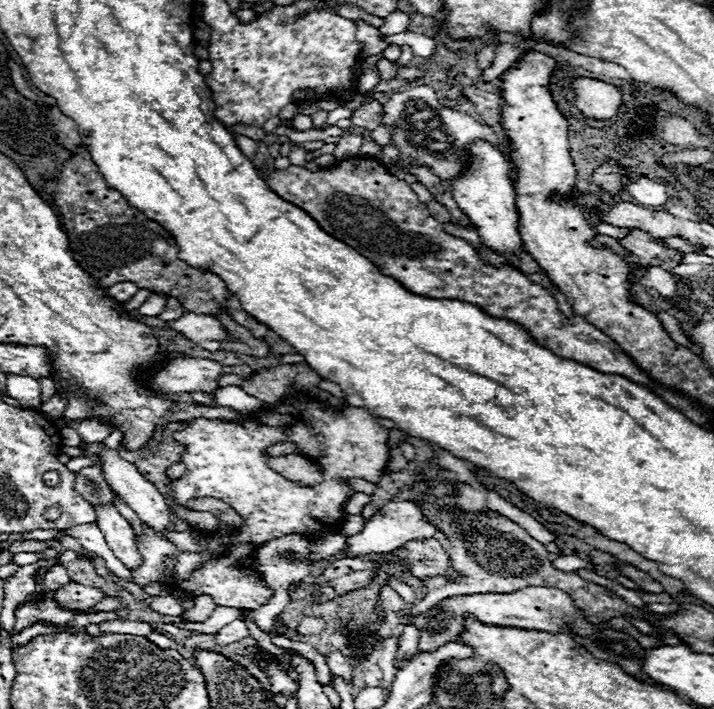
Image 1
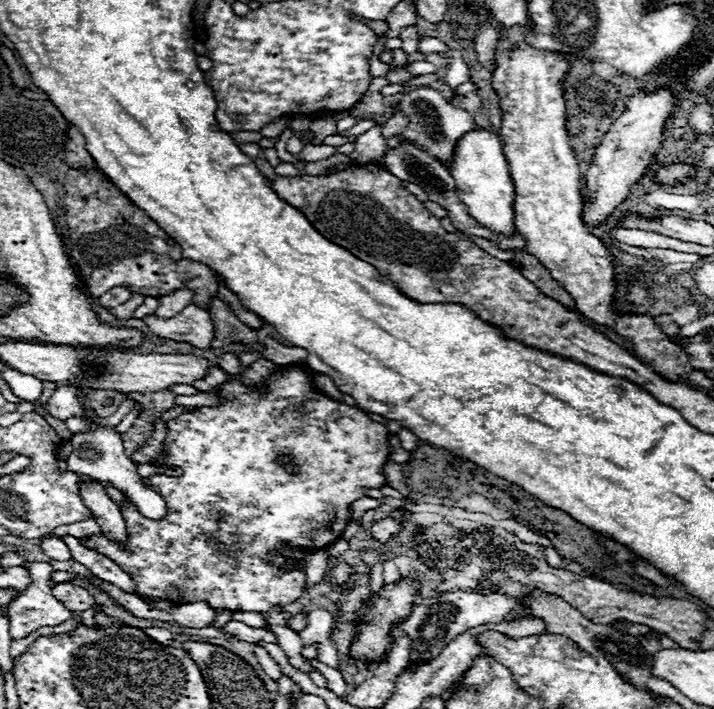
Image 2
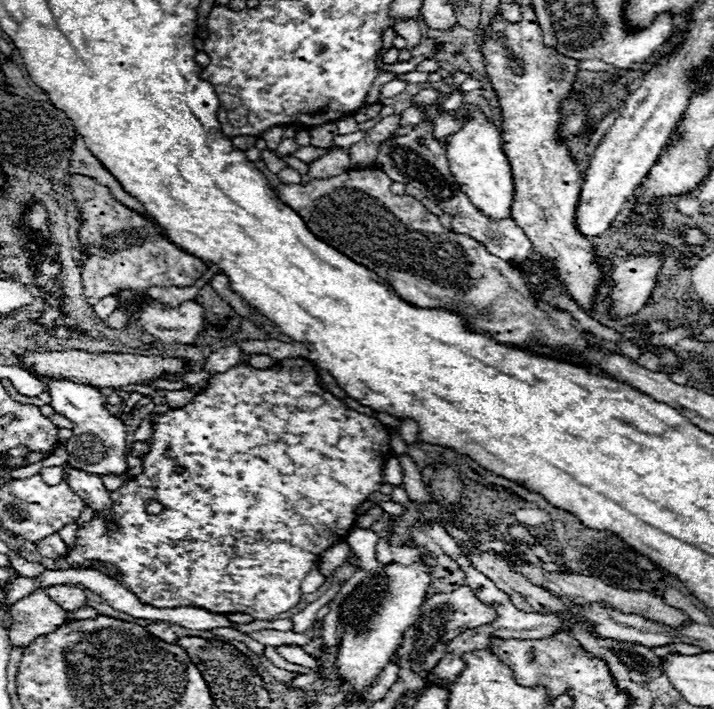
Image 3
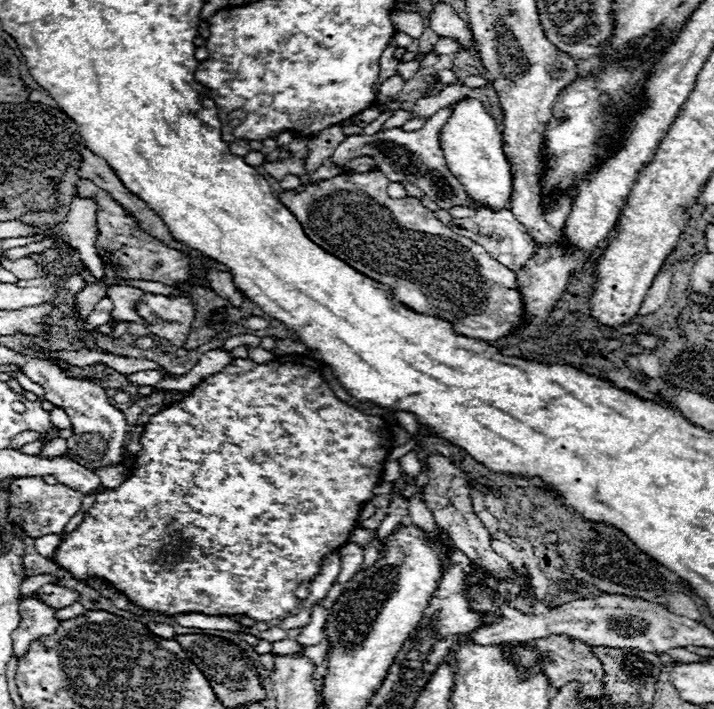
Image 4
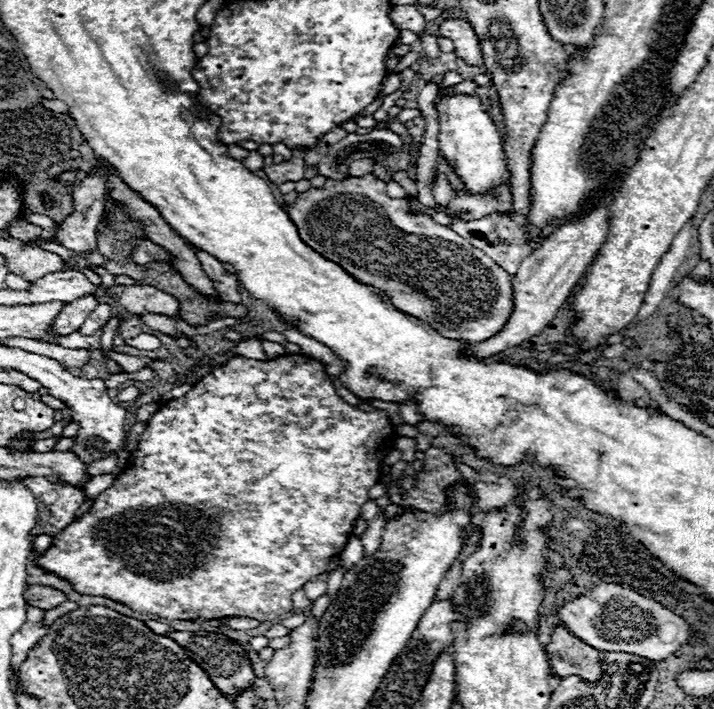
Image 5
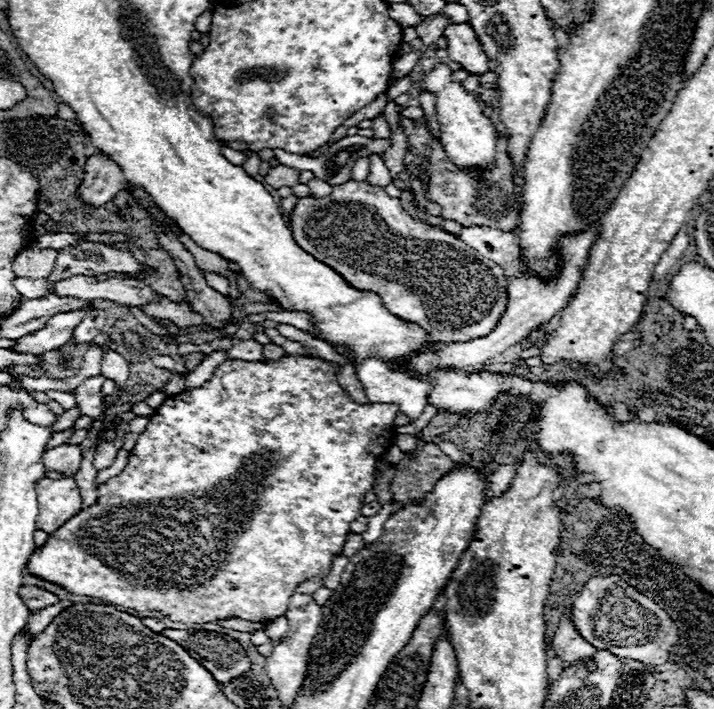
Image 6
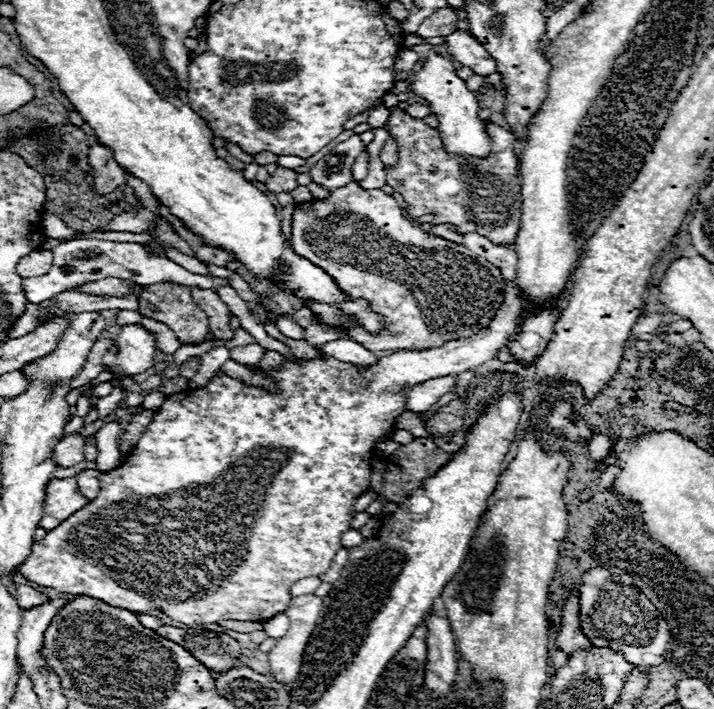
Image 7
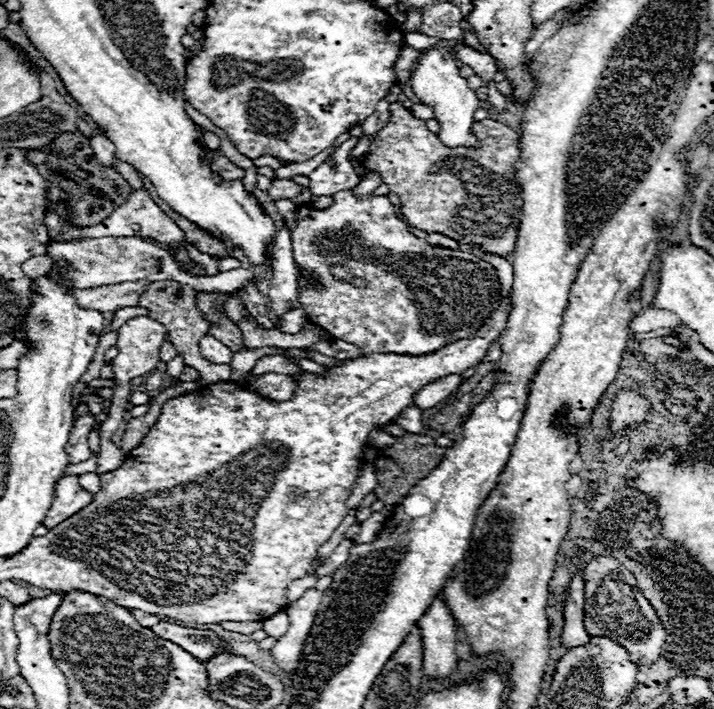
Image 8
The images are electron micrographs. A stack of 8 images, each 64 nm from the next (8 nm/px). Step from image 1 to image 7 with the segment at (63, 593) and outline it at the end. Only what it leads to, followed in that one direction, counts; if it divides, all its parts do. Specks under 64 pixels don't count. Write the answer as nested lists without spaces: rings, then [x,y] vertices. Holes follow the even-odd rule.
[[[16,584],[10,588],[12,596],[16,598],[16,602],[22,606],[22,608],[34,608],[34,606],[40,606],[44,602],[48,602],[50,598],[40,594],[38,590],[30,588],[30,586],[24,586],[24,584]]]

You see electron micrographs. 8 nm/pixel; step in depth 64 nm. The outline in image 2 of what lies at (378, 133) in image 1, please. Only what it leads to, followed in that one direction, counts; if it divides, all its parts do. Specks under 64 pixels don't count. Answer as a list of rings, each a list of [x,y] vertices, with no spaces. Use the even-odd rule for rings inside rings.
[[[394,114],[386,124],[382,124],[382,138],[388,140],[390,136],[400,134],[406,124],[408,124],[408,118],[404,114]]]

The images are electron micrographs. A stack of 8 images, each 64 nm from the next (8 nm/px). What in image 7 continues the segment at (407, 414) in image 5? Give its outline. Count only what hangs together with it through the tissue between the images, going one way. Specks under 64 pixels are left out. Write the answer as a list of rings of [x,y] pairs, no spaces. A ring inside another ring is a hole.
[[[344,338],[322,344],[322,350],[326,352],[326,356],[336,358],[336,360],[342,360],[342,362],[348,362],[348,364],[352,364],[356,368],[360,368],[360,366],[362,368],[364,366],[374,366],[378,362],[376,356],[370,350],[362,348],[358,342],[344,340]],[[448,376],[448,378],[434,378],[428,382],[420,382],[420,384],[412,386],[410,390],[404,390],[406,410],[414,412],[414,414],[424,412],[428,406],[438,402],[438,398],[442,394],[446,394],[452,384],[454,384],[454,376]]]

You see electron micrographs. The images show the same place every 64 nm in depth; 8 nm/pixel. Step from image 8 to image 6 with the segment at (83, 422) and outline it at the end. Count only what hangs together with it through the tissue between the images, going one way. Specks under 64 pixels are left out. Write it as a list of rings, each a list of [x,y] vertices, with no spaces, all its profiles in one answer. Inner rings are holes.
[[[62,444],[42,454],[42,464],[46,472],[60,472],[64,478],[74,478],[76,472],[80,470],[80,462],[82,462],[82,454],[78,446]]]

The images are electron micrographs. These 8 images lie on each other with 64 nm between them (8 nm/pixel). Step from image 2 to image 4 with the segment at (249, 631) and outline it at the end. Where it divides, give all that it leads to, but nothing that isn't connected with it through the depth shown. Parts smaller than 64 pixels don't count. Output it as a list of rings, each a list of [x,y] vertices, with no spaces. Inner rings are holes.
[[[316,606],[310,618],[310,624],[302,628],[302,634],[298,634],[298,644],[302,646],[314,646],[324,640],[324,624],[326,624],[328,612],[322,606]],[[274,626],[274,628],[270,628],[270,630],[264,630],[264,632],[260,632],[256,638],[258,640],[266,640],[266,642],[278,642],[278,640],[284,640],[288,636],[285,630],[282,628],[278,628],[278,626]]]

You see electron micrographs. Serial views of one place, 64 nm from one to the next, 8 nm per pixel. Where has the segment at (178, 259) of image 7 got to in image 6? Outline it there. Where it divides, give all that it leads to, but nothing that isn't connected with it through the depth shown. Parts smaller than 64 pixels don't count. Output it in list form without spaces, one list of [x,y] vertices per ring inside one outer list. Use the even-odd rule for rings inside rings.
[[[204,272],[204,276],[206,276],[208,284],[210,284],[214,290],[218,290],[220,294],[224,294],[224,296],[226,296],[226,292],[228,292],[228,282],[226,282],[222,276],[216,276],[216,274],[208,274],[208,272]]]

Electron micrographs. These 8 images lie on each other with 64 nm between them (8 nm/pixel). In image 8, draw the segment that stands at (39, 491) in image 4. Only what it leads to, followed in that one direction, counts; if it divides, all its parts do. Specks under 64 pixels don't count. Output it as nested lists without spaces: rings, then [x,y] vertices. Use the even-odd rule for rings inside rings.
[[[62,476],[54,486],[54,500],[42,526],[52,530],[62,520],[70,518],[90,502],[92,502],[92,494],[82,490],[82,486],[78,484],[78,476]]]

